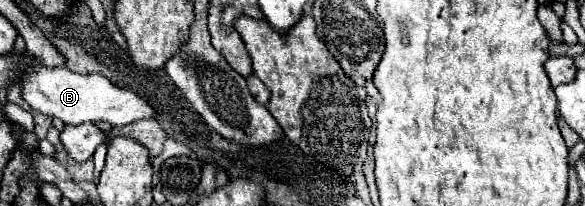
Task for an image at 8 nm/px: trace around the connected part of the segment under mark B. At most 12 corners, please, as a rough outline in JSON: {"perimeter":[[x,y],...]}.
{"perimeter":[[28,67],[26,103],[64,123],[156,117],[132,89],[68,67]]}

